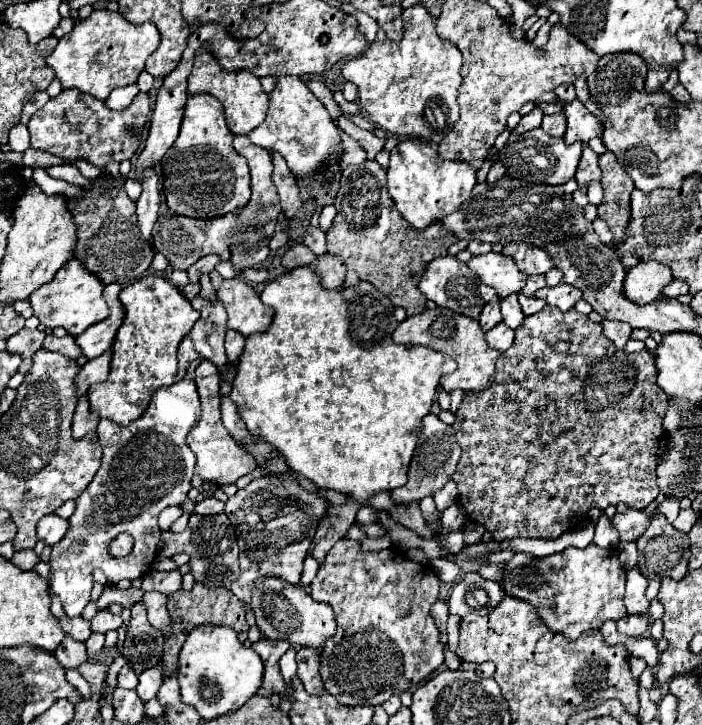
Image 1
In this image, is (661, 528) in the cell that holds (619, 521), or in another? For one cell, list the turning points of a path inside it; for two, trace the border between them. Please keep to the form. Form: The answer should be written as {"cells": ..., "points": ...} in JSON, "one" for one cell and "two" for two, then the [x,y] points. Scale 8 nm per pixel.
{"cells":"two","points":[[635,542],[644,535],[644,532],[646,532],[646,530],[648,529],[650,522],[652,522],[652,520],[655,518],[656,513]]}

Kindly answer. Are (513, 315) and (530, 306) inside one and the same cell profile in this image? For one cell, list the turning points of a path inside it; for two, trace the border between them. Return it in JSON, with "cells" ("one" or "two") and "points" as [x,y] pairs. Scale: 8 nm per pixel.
{"cells":"two","points":[[518,295],[518,302],[520,303],[522,312],[524,312],[525,317]]}

